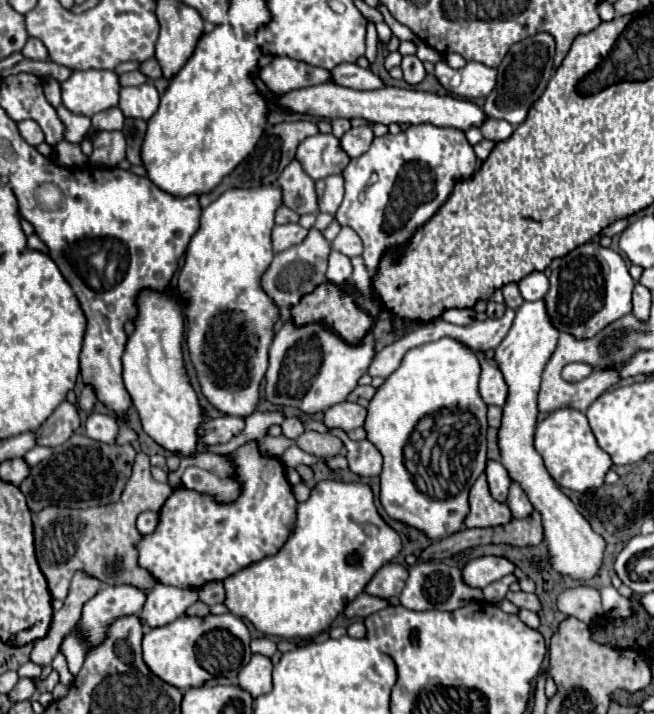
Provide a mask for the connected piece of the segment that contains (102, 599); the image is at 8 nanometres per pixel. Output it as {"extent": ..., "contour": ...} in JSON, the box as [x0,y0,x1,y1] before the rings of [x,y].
{"extent":[80,585,146,631],"contour":[[[114,585],[98,591],[94,599],[84,605],[80,623],[88,627],[88,631],[100,631],[104,623],[112,623],[122,615],[140,613],[146,601],[146,593],[134,585]]]}

